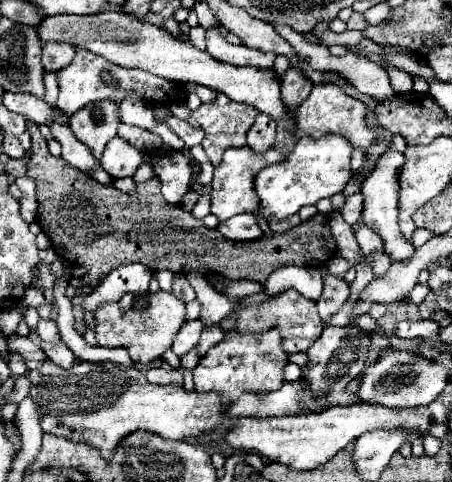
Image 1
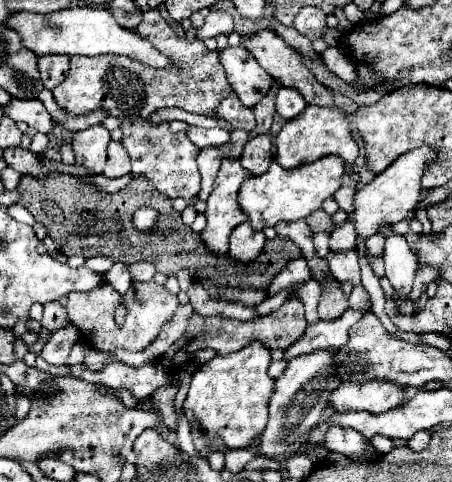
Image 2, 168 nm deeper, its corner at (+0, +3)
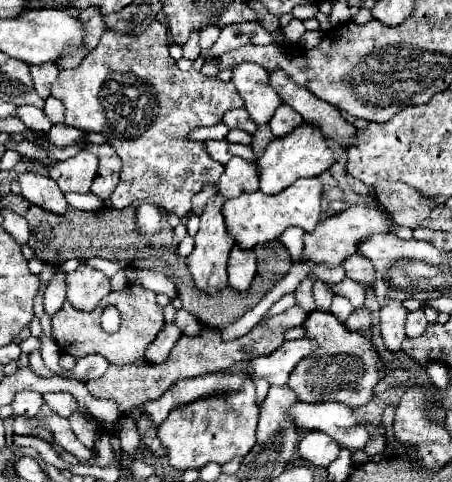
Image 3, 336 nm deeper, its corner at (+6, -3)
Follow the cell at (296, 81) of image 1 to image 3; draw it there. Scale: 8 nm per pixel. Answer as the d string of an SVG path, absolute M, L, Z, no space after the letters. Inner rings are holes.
M288 104L278 106L272 120L270 120L270 128L272 128L272 134L276 138L282 138L282 136L290 134L300 124L304 124L304 118L294 108L290 108Z

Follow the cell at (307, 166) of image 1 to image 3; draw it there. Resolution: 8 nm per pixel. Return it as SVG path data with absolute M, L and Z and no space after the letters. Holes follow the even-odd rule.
M302 178L282 190L280 194L268 196L258 192L242 194L238 198L226 200L222 208L222 216L226 222L228 234L242 250L250 250L258 244L268 244L280 238L280 234L288 226L300 226L304 232L312 232L320 222L320 200L322 200L322 184L318 178Z

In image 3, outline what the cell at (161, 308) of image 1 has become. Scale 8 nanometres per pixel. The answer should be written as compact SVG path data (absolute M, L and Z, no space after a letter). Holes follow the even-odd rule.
M126 286L120 292L110 292L92 312L80 312L70 306L70 302L64 302L52 316L52 334L62 354L70 354L74 358L100 354L116 366L146 362L144 354L162 326L162 306L158 306L156 294L142 286Z

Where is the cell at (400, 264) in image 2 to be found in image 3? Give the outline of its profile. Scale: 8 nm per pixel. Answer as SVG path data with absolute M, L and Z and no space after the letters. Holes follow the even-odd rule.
M390 300L386 306L380 308L380 336L386 350L400 352L400 344L404 342L404 322L406 308L400 300Z

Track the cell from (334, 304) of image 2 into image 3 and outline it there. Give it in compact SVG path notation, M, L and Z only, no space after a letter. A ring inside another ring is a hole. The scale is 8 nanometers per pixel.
M314 310L304 322L306 336L316 342L314 354L302 358L298 366L290 372L288 386L294 390L300 402L342 402L350 408L364 406L372 400L372 390L380 382L378 368L382 366L380 354L372 344L358 332L346 330L346 326L332 314Z

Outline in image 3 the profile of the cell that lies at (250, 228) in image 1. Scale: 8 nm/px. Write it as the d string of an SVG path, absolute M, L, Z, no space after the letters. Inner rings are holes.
M234 246L228 258L228 276L232 290L246 292L256 276L256 254Z

